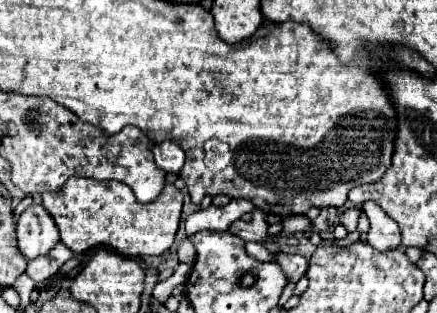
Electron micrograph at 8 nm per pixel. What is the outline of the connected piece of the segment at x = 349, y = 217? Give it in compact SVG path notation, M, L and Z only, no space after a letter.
M350 207L350 209L344 209L342 215L340 215L340 223L348 229L348 233L356 231L356 225L358 225L358 207Z

